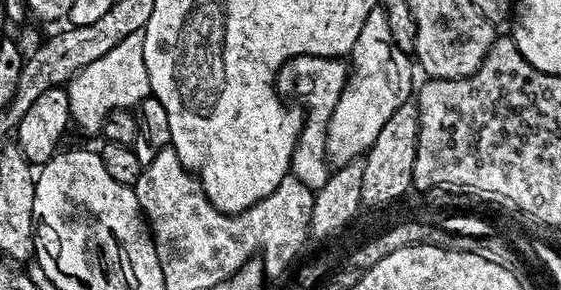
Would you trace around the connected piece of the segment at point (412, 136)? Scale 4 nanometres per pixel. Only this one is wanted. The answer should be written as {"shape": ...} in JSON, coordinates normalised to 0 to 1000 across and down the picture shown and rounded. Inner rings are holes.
{"shape":[[[733,348],[713,362],[684,445],[677,445],[677,472],[660,503],[649,545],[649,617],[645,624],[645,697],[652,714],[681,714],[686,700],[702,700],[724,655],[738,645],[738,572],[742,569],[742,507],[749,459],[749,390],[743,352]]]}

